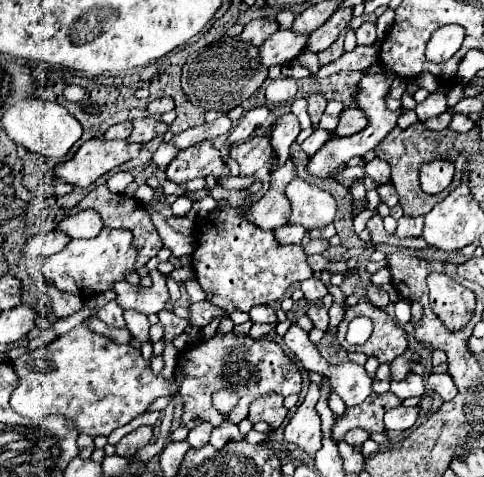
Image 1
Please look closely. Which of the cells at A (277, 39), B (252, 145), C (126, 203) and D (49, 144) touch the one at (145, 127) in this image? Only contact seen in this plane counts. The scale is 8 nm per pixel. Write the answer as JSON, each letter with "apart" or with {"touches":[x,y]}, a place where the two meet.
{"A":"apart","B":"apart","C":"apart","D":"apart"}

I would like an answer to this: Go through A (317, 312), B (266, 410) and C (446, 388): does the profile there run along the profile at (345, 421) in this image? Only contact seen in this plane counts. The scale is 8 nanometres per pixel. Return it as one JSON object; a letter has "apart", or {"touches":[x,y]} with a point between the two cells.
{"A":"apart","B":"apart","C":"apart"}

